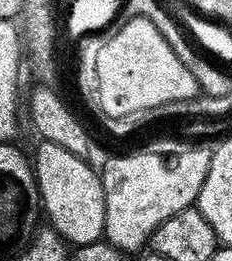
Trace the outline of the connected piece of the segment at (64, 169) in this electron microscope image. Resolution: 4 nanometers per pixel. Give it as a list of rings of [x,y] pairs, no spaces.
[[[40,143],[33,155],[35,180],[39,183],[41,212],[46,223],[68,245],[88,244],[103,236],[105,194],[103,177],[90,168],[84,157],[70,153],[63,146]]]

